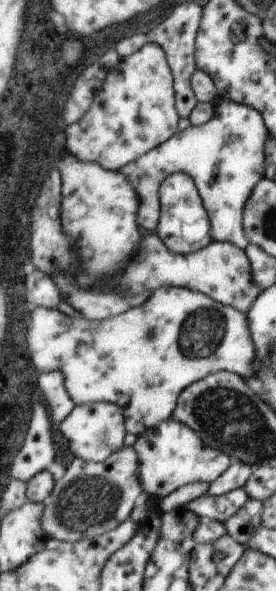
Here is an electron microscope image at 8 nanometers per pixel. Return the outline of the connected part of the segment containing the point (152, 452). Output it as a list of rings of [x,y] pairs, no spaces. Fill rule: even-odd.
[[[174,418],[166,420],[164,424],[156,424],[156,428],[148,428],[148,432],[138,434],[132,448],[140,458],[140,482],[144,484],[144,494],[148,498],[156,498],[158,502],[188,484],[210,486],[220,480],[220,476],[224,476],[224,472],[228,472],[228,468],[232,466],[228,454],[218,448],[206,446],[194,430],[190,430],[186,424],[176,422]]]

